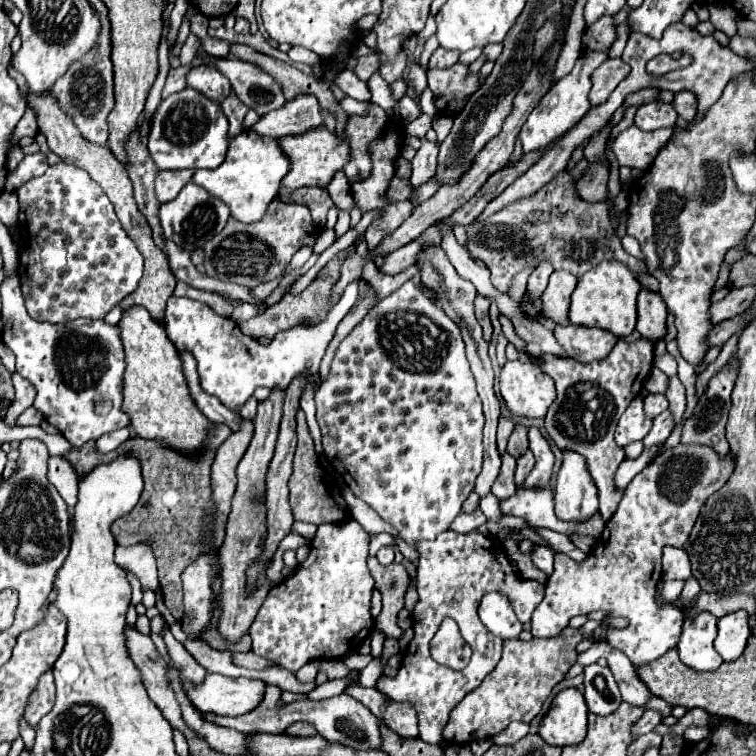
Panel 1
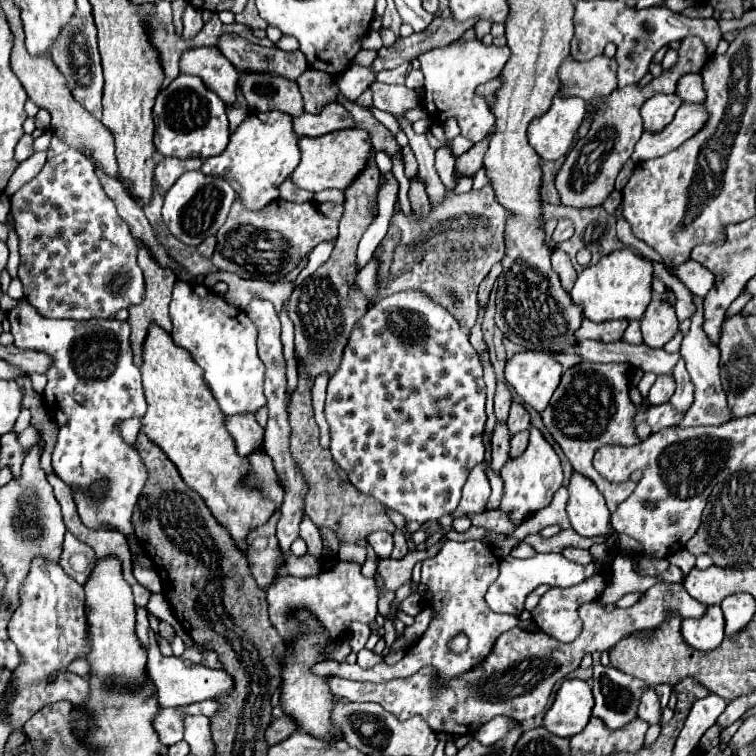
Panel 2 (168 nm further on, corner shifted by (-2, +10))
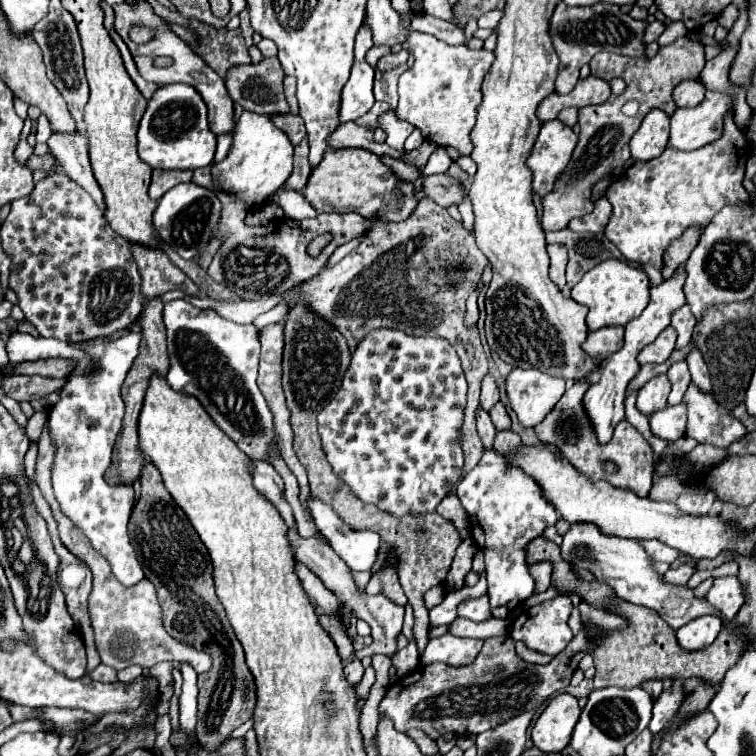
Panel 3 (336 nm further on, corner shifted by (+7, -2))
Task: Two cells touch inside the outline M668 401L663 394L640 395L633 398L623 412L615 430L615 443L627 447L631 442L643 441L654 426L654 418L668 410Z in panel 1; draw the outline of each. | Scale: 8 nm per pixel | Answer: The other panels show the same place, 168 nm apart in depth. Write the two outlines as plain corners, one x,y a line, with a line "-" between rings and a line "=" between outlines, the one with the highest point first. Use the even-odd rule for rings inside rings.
651,394
644,395
644,414
646,417
654,419
663,411
668,410
668,401
663,394
=
636,396
623,412
615,430
615,443
627,447
631,442
643,441
654,426
654,419
644,414
644,397

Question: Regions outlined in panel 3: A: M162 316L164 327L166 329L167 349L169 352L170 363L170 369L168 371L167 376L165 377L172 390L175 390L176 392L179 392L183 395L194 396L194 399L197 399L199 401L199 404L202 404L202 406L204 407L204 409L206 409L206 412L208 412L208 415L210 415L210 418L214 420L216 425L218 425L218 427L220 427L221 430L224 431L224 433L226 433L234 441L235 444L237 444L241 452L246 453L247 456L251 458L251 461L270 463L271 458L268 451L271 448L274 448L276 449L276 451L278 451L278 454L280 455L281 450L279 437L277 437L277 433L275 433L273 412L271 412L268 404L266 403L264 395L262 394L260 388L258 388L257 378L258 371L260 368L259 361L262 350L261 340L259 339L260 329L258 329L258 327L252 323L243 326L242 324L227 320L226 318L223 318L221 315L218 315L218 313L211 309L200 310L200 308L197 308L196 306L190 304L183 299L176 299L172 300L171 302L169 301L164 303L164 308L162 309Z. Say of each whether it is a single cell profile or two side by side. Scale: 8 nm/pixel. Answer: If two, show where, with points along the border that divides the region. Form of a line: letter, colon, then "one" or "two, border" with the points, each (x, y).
A: one

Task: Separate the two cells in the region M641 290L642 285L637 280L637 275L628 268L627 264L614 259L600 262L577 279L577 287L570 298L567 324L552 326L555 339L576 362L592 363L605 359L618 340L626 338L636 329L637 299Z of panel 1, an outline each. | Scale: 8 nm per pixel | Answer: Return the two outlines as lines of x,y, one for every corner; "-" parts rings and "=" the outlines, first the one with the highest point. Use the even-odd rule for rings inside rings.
609,259
577,279
577,287
570,298
567,323
590,326
612,332
620,339
636,329
637,299
642,285
627,264
=
560,324
552,326
555,339
576,362
592,363
605,359
620,340
612,332
590,326

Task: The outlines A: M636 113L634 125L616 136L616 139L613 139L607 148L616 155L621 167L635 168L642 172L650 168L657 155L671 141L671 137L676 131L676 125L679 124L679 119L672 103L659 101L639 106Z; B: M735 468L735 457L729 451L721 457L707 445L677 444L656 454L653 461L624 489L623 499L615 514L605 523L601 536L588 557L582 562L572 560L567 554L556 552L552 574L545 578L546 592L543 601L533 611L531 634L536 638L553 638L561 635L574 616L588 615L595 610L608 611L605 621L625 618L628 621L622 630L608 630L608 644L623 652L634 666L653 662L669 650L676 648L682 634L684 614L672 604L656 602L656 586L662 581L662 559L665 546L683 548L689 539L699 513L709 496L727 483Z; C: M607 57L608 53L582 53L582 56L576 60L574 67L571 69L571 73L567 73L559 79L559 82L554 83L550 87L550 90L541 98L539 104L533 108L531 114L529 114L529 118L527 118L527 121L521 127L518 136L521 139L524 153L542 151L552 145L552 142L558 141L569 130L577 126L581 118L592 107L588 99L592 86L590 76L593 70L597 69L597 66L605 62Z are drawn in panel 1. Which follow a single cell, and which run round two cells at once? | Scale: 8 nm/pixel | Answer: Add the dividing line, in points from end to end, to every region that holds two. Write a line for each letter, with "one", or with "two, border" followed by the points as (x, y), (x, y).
A: two, border (634, 125), (645, 131), (659, 127), (675, 127)
B: one
C: one

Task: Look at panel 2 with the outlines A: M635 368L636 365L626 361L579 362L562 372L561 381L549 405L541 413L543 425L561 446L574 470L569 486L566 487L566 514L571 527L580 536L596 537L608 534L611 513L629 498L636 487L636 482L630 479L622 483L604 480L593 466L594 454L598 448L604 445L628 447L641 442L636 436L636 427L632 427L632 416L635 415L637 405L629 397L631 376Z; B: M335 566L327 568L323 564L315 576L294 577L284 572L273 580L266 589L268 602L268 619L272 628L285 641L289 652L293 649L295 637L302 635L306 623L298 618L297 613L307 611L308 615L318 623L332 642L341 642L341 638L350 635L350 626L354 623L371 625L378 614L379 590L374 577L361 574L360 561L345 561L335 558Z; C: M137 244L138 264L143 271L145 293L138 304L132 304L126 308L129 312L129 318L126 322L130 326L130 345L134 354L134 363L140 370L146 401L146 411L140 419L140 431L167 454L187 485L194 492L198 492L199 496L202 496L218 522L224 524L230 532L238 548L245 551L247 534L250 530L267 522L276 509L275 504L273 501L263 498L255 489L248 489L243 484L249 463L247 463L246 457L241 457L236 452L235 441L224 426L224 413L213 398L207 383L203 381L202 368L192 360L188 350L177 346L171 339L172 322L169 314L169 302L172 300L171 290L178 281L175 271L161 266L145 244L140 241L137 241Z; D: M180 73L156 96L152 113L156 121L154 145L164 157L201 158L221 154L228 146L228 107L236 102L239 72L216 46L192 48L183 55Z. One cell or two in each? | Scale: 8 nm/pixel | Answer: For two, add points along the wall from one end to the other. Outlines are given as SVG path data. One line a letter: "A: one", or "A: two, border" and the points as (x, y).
A: two, border (574, 471), (576, 470), (586, 475), (591, 480), (603, 496), (605, 505), (610, 513)
B: one
C: two, border (169, 333), (153, 322), (147, 328), (141, 345), (139, 366)
D: two, border (180, 73), (196, 75), (227, 107)

